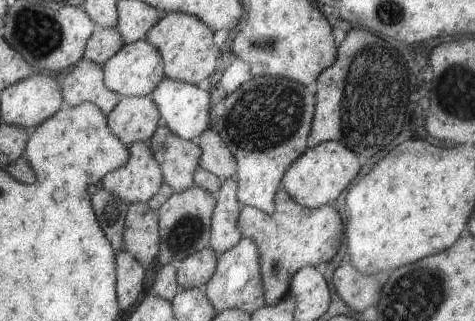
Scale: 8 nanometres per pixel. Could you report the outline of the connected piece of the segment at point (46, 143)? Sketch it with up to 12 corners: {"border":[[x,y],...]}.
{"border":[[93,103],[29,131],[35,182],[87,184],[123,166],[126,147]]}

